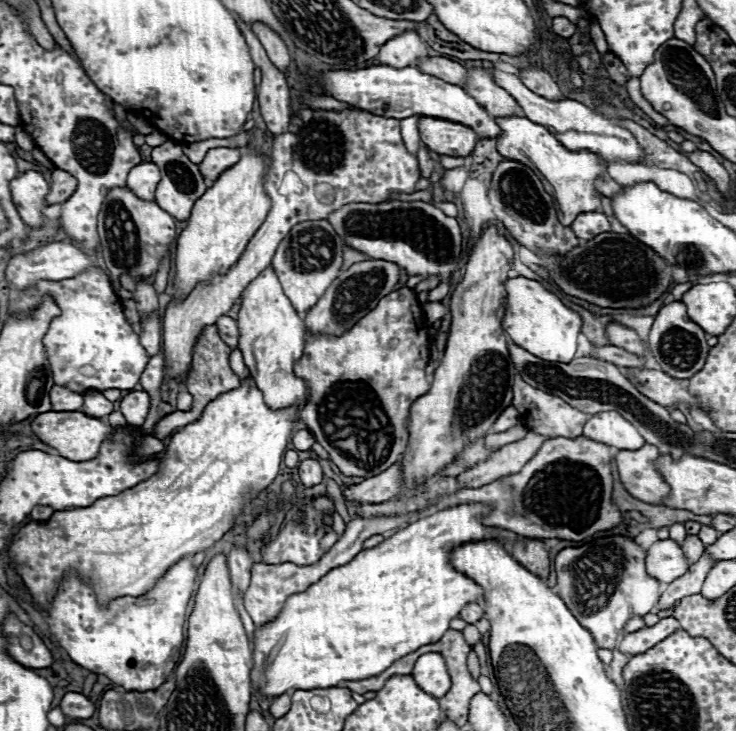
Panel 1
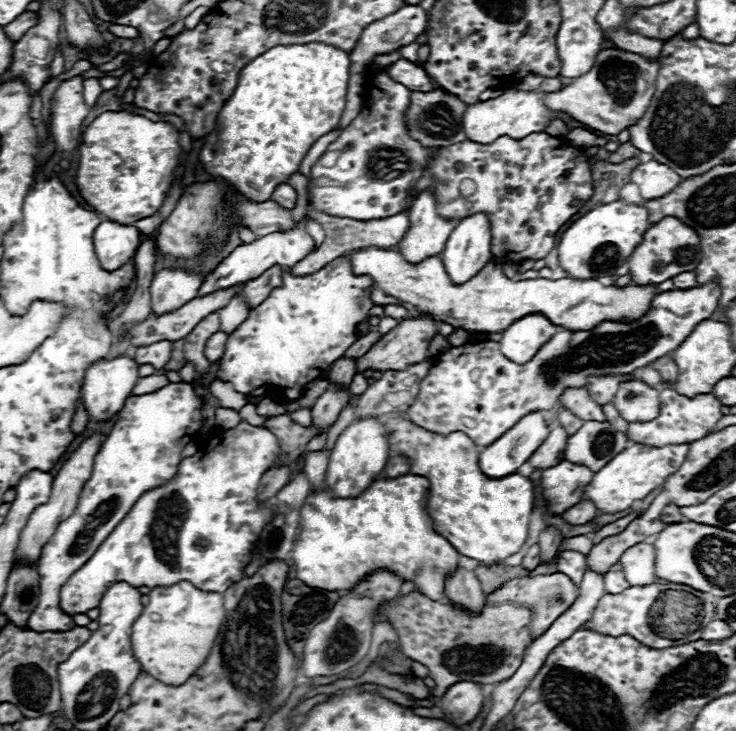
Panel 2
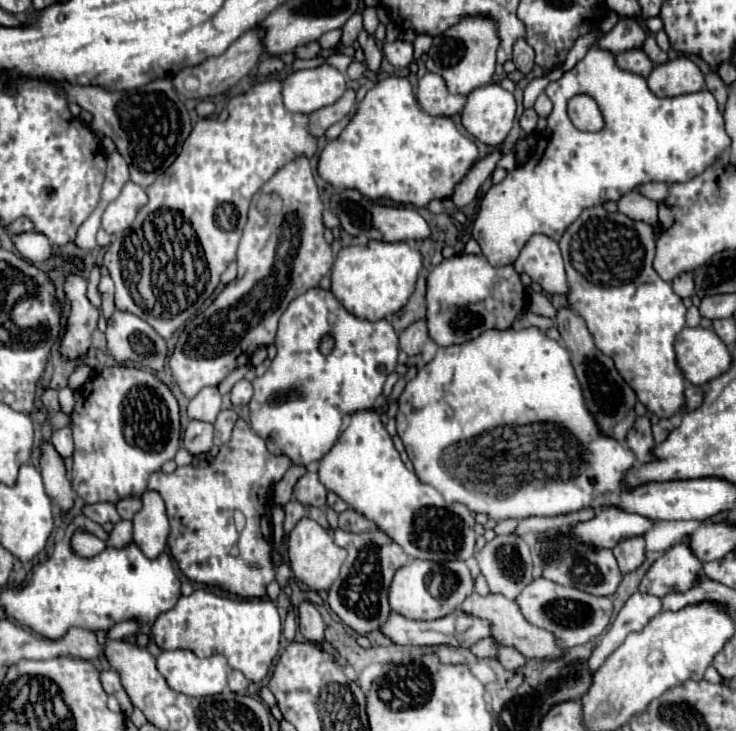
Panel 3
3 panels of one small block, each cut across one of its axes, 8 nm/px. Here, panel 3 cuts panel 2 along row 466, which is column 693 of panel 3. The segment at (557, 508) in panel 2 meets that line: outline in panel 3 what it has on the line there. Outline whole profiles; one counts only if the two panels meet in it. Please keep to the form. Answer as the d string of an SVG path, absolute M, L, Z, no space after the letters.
M688 542L672 546L658 558L640 584L640 592L664 598L672 592L686 592L704 576L702 560L692 552Z

